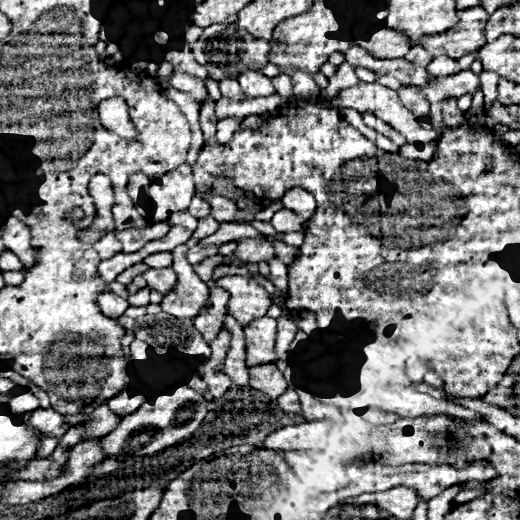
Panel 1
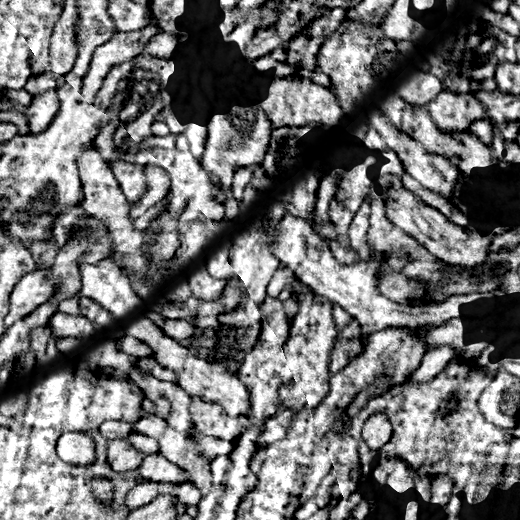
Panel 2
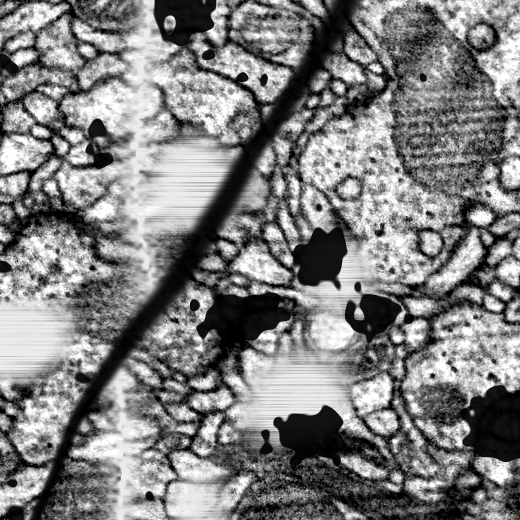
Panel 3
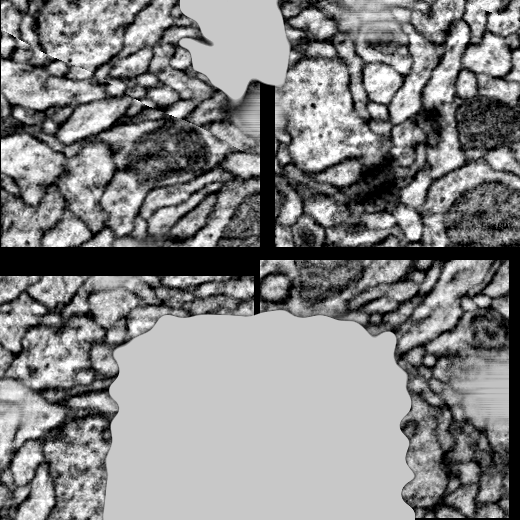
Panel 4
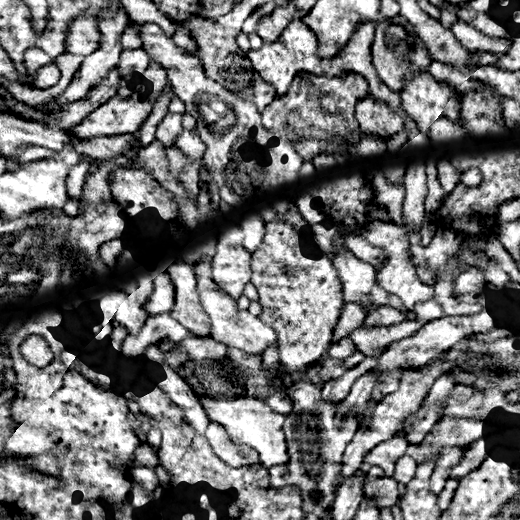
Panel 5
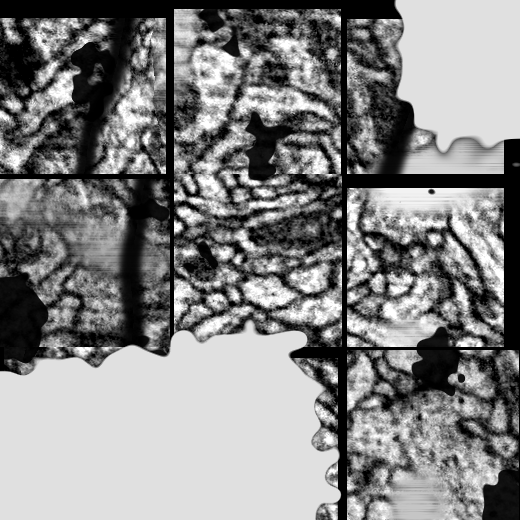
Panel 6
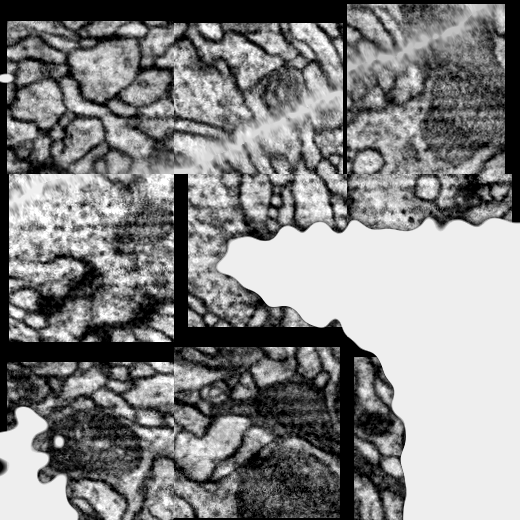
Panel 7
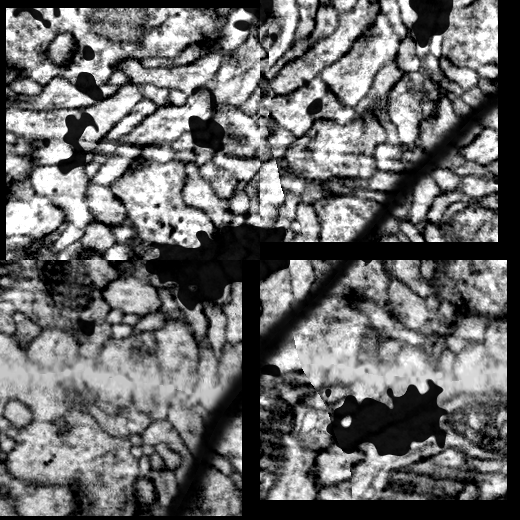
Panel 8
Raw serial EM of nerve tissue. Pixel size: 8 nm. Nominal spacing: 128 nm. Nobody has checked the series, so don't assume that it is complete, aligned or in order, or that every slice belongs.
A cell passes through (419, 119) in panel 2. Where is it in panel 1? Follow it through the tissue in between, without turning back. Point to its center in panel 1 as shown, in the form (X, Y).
(415, 10)

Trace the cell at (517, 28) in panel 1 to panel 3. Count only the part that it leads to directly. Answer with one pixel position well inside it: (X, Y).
(16, 121)

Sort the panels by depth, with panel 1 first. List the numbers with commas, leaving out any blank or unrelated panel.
1, 3, 7, 4, 8, 5, 6, 2

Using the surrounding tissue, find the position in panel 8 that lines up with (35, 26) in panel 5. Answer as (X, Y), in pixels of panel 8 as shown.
(64, 48)

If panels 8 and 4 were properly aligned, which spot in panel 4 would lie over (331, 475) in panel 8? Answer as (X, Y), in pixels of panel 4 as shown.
(100, 198)

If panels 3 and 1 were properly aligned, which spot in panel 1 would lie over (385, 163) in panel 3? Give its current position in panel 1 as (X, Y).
(113, 137)

